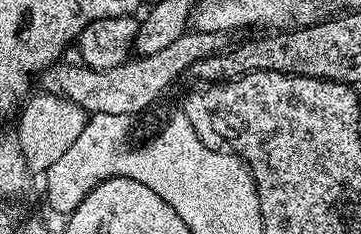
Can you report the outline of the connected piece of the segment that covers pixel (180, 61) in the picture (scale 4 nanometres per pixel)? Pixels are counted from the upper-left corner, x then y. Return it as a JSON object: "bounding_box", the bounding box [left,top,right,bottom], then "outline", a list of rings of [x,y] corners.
{"bounding_box":[42,28,229,116],"outline":[[[195,28],[189,29],[174,44],[166,44],[153,54],[133,57],[123,62],[118,68],[106,68],[105,70],[91,70],[89,66],[75,64],[76,66],[64,66],[57,64],[48,67],[42,75],[43,89],[50,94],[56,94],[60,98],[68,98],[74,104],[78,104],[87,110],[89,115],[113,114],[114,116],[137,116],[143,110],[148,110],[164,94],[164,89],[175,80],[176,77],[187,75],[188,69],[194,64],[194,60],[202,60],[206,56],[214,56],[221,53],[229,45],[229,35],[218,32],[202,32]]]}

